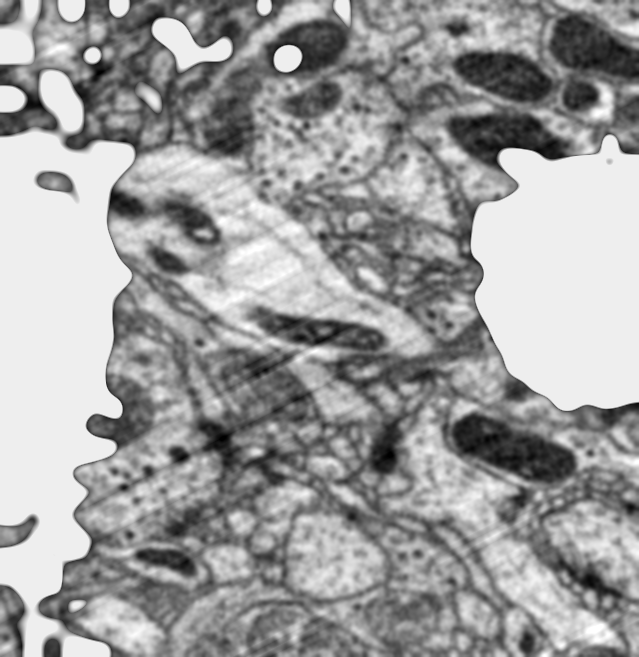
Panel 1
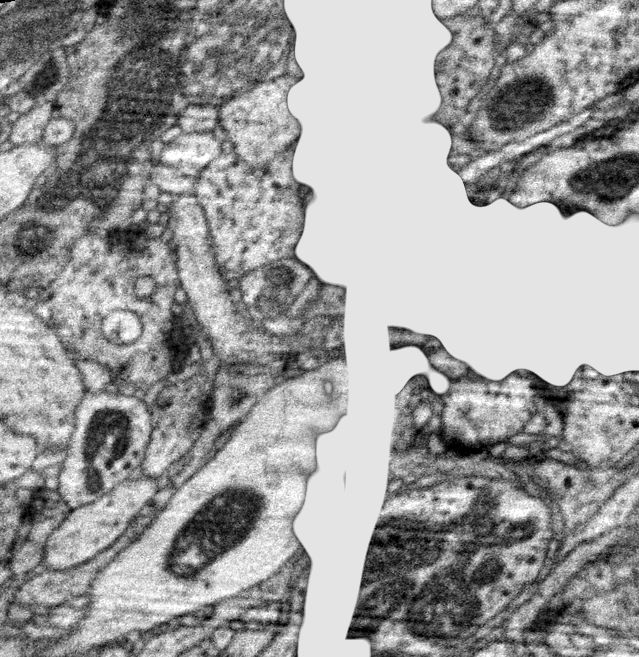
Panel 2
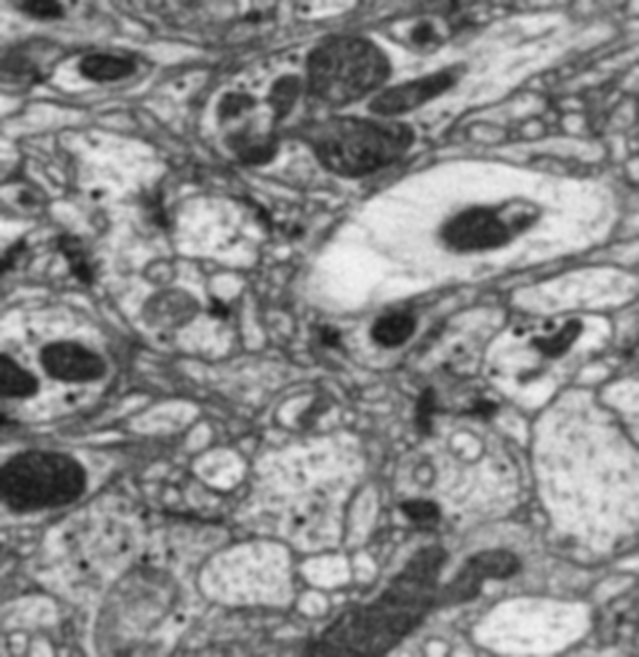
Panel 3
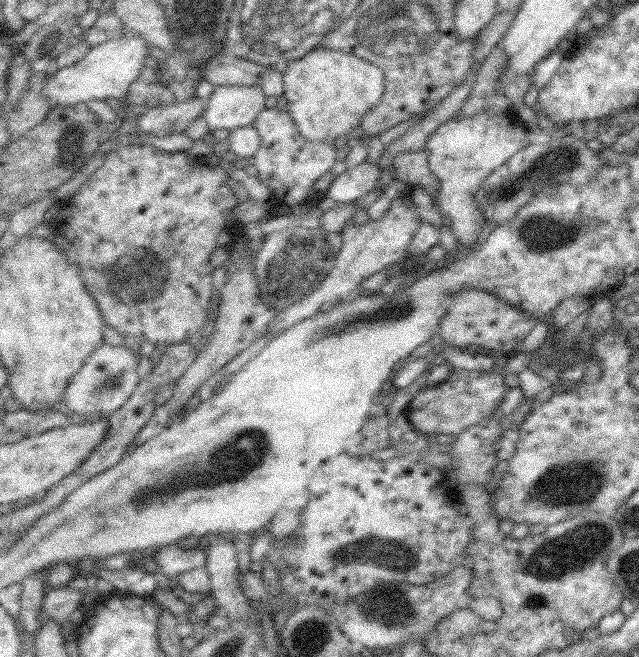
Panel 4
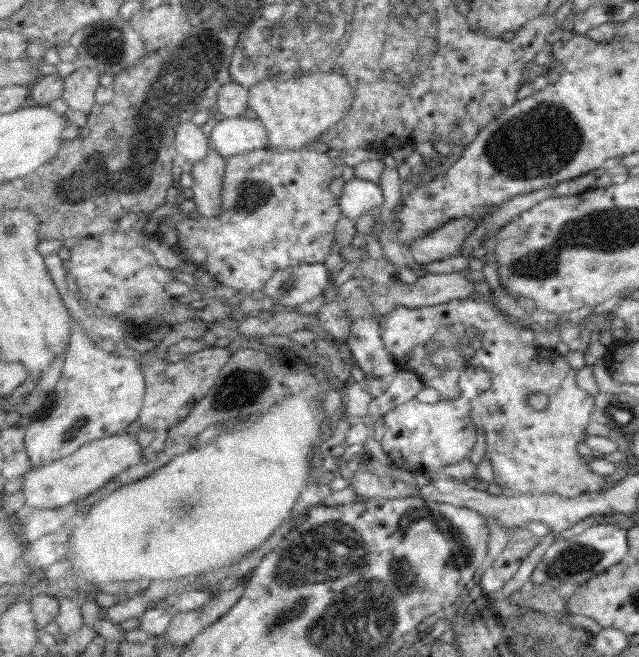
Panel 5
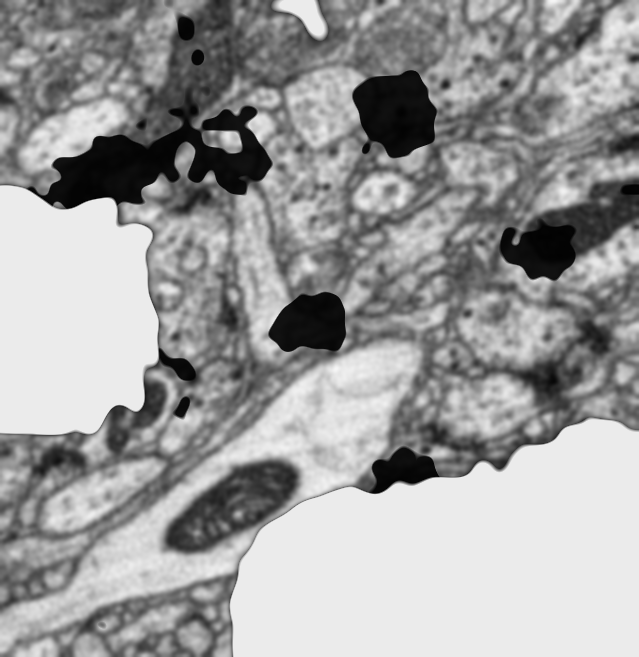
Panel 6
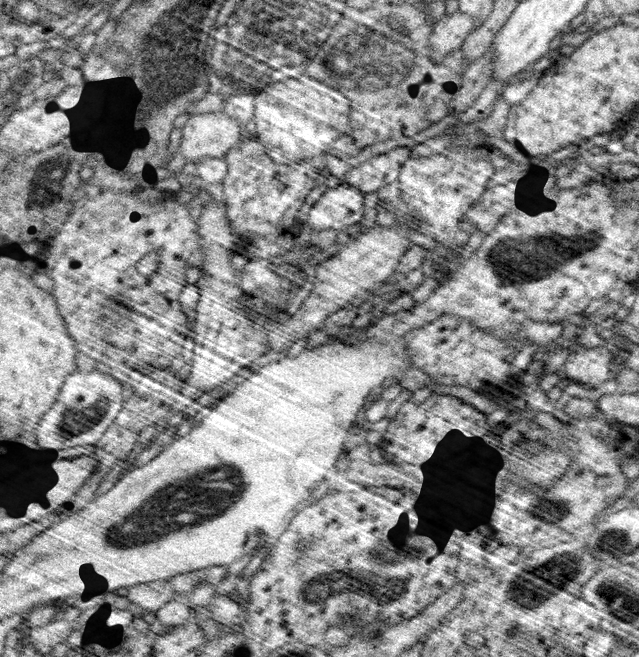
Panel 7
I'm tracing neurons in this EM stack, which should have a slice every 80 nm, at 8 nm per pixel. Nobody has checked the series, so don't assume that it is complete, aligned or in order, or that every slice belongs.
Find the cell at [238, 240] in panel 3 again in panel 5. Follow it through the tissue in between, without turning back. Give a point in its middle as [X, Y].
[418, 436]

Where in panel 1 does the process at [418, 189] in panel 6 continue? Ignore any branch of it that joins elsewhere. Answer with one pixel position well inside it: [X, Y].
[332, 467]

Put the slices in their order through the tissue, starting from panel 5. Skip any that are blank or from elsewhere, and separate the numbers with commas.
5, 3, 2, 6, 7, 4, 1

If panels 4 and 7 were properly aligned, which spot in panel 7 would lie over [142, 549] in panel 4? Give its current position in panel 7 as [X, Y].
[124, 585]

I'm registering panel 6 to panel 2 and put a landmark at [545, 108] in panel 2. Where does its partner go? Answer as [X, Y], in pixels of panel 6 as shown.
[571, 112]

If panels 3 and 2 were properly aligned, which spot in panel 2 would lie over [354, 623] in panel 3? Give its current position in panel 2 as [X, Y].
[143, 119]

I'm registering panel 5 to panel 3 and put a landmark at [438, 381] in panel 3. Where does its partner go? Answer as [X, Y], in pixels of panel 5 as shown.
[178, 351]

